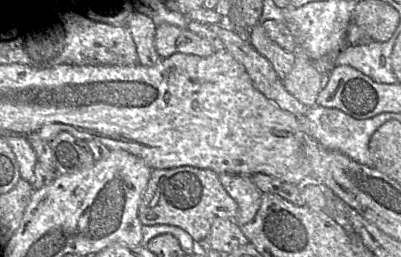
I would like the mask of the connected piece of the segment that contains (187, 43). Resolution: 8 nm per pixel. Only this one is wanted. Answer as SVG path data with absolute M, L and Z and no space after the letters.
M166 23L156 26L154 45L161 58L167 58L175 53L209 57L216 52L211 43L188 28Z

